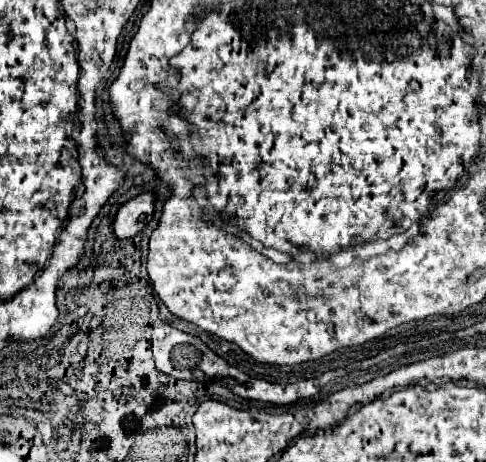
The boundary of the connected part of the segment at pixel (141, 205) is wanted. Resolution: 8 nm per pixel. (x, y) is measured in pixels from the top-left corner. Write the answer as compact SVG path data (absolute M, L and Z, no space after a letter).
M142 193L120 207L114 217L114 233L118 239L134 237L152 219L154 213L154 193Z

